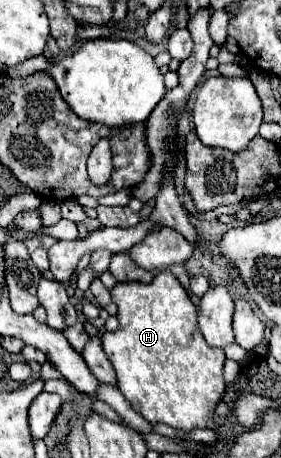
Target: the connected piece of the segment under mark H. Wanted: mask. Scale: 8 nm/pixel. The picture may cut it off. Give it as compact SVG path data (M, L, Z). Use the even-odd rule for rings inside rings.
M165 270L159 272L149 284L125 282L113 288L113 302L119 308L119 328L103 334L103 350L117 374L117 386L131 406L151 424L167 424L179 432L191 432L195 428L207 428L213 418L215 406L225 394L223 384L223 362L225 354L221 348L207 346L195 322L195 306L177 278Z

